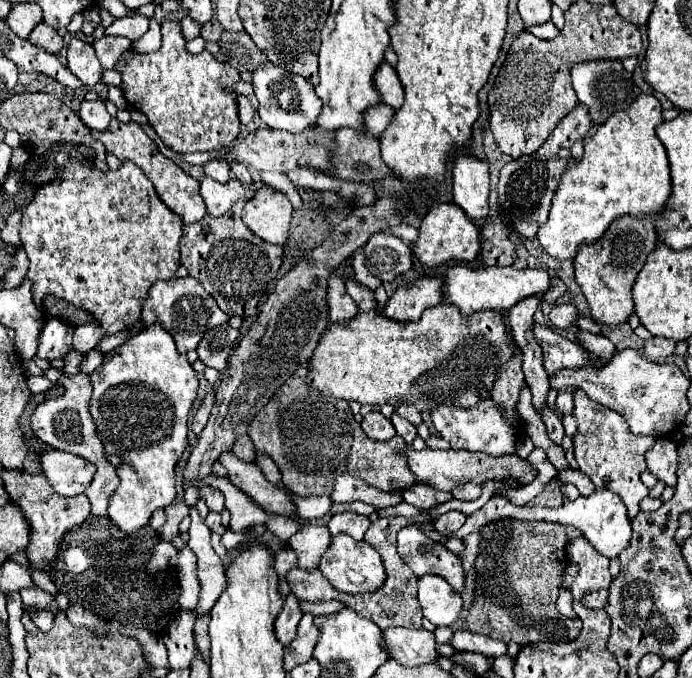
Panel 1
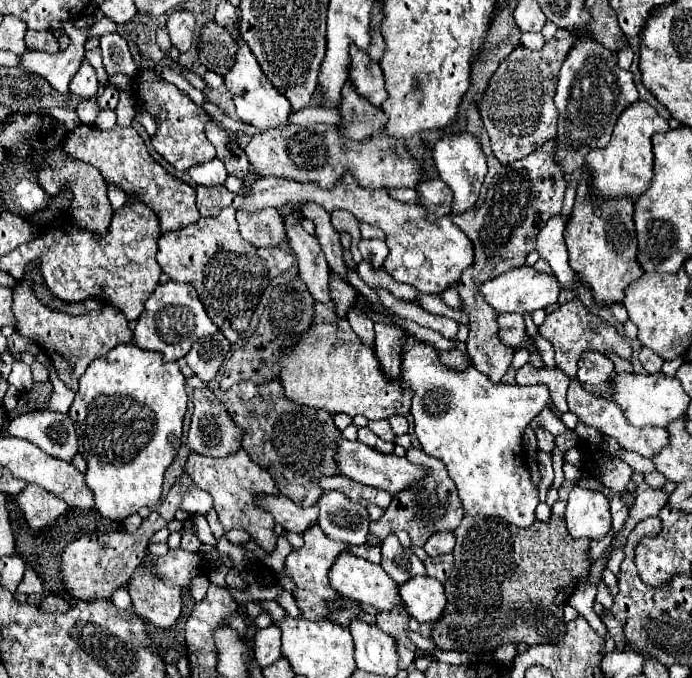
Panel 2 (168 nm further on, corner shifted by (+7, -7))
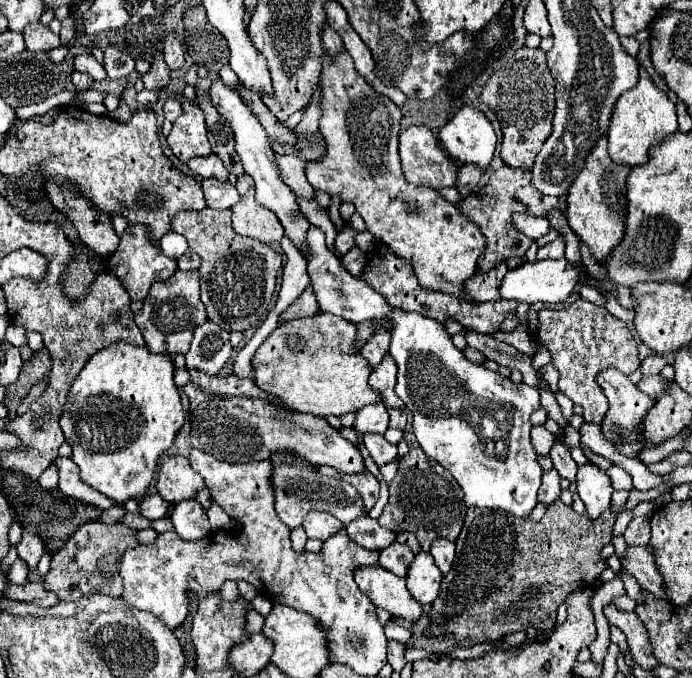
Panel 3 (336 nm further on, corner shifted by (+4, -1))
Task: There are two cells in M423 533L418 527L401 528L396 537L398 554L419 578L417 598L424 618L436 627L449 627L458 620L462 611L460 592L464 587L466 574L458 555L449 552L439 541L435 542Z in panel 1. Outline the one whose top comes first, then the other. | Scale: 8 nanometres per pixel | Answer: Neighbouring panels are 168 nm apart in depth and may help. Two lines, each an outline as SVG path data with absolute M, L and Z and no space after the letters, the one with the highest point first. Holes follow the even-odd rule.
M418 527L401 528L396 537L399 556L417 578L425 574L436 574L460 593L466 574L458 555L449 552L439 541L435 542L423 533Z
M420 576L417 598L424 618L436 627L449 627L460 617L462 597L441 576Z

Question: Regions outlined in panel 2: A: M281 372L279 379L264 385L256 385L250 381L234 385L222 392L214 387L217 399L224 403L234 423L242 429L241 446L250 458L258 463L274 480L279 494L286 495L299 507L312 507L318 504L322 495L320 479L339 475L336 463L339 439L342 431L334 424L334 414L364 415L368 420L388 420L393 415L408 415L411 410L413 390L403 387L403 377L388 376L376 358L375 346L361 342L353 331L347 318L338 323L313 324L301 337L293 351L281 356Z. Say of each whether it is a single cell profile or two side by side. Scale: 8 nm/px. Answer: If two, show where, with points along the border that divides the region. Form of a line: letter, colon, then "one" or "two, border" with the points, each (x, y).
A: two, border (280, 379), (283, 392), (293, 401), (305, 406), (324, 408), (333, 414)

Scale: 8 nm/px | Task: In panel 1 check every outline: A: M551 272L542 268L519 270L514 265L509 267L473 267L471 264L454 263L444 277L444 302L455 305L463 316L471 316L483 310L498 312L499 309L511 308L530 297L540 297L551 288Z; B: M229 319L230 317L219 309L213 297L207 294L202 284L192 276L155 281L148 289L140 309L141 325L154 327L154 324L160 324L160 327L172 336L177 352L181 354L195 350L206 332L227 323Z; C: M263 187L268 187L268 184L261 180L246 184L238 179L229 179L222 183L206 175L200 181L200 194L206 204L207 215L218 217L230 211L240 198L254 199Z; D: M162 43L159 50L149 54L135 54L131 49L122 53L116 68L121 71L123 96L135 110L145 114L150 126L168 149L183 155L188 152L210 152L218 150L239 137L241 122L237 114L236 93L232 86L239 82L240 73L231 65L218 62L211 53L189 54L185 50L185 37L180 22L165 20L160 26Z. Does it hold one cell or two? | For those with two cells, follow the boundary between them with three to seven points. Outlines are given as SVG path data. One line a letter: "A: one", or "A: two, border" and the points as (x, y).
A: one
B: one
C: one
D: one

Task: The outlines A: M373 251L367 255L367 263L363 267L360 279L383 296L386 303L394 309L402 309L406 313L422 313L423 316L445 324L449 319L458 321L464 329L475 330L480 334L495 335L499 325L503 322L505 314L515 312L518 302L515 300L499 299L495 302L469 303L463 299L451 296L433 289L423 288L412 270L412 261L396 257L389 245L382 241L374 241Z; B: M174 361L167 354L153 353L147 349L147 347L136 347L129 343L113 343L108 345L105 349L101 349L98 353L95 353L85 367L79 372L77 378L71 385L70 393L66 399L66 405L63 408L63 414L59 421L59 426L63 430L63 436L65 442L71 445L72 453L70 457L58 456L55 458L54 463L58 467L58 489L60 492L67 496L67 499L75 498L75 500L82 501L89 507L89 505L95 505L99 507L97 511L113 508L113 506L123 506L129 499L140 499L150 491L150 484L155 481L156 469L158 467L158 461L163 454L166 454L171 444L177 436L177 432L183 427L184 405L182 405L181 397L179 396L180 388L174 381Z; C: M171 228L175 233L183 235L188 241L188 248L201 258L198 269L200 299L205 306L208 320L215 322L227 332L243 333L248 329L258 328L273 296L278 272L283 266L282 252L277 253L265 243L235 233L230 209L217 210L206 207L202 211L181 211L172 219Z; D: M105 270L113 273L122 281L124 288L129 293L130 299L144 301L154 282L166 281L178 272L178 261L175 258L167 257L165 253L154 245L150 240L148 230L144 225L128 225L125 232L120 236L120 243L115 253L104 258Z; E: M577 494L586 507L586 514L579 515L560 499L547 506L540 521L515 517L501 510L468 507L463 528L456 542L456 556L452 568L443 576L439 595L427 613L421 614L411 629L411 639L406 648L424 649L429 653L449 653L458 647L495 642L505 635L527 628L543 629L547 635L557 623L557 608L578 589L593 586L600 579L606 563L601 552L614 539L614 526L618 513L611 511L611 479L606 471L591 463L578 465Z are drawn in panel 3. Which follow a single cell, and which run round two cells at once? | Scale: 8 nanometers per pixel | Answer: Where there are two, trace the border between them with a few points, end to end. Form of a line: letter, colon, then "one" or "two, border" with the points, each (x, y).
A: one
B: two, border (70, 457), (78, 469), (79, 476), (87, 484), (117, 504)
C: one
D: one
E: two, border (609, 508), (594, 519), (586, 513)

